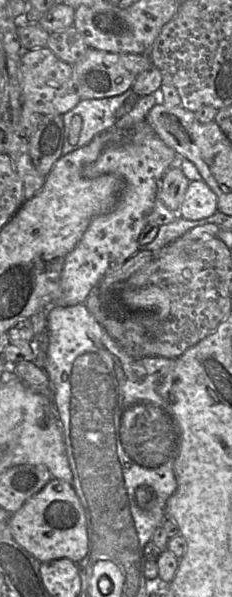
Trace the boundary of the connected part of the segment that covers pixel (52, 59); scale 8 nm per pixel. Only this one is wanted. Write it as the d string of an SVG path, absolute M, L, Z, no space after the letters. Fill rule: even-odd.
M49 47L24 51L21 58L22 92L25 104L45 116L63 115L81 100L75 65L60 59Z

